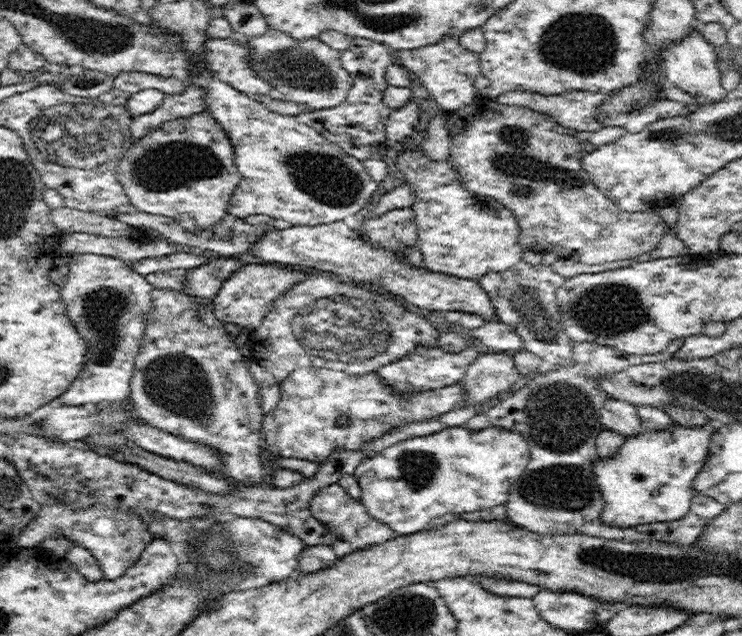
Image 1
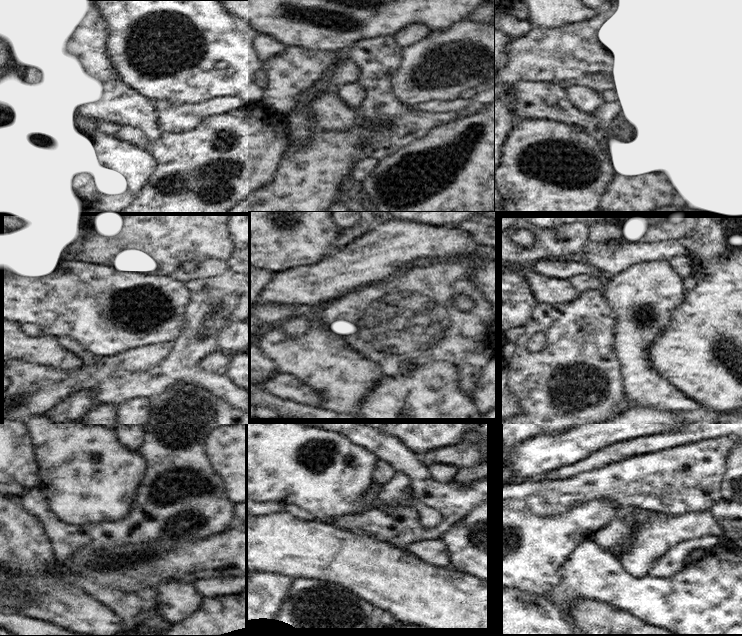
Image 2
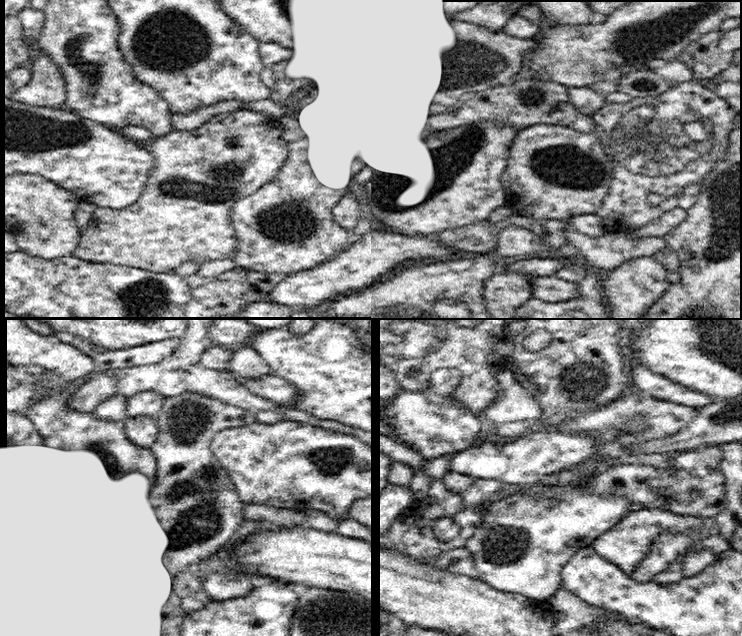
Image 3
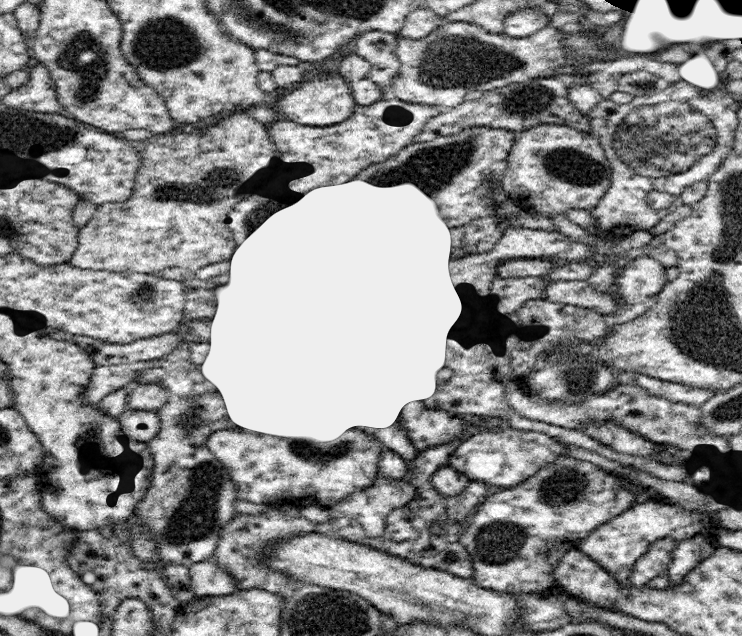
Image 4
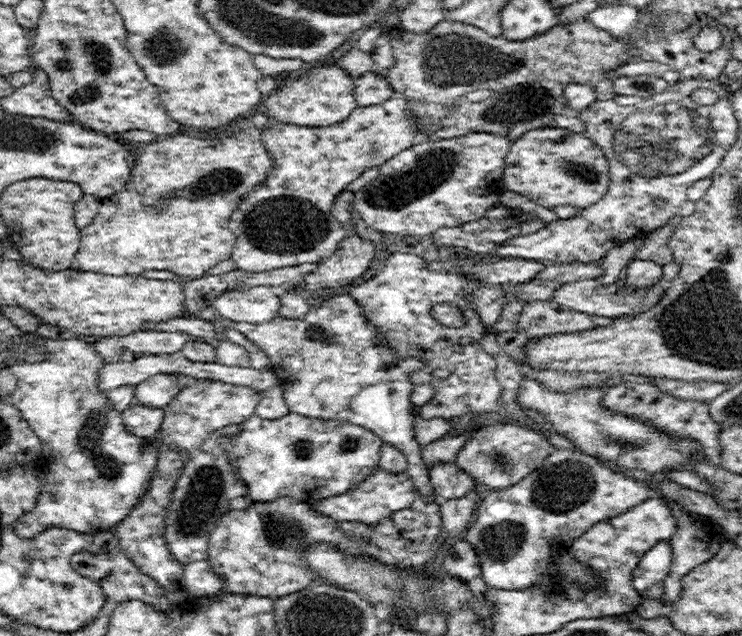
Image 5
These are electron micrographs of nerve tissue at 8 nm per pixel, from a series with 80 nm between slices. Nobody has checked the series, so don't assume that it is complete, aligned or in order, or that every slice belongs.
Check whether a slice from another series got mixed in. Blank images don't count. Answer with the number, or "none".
none

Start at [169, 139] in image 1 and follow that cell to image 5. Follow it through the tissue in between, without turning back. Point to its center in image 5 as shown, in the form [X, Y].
[556, 166]

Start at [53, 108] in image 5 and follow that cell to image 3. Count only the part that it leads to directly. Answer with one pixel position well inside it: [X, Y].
[48, 86]

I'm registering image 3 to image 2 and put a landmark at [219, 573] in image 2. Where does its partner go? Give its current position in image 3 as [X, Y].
[228, 576]

